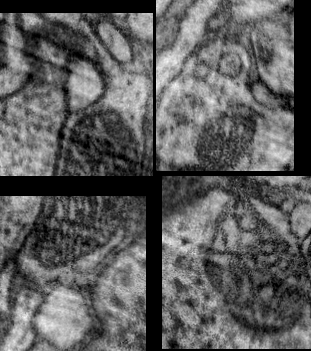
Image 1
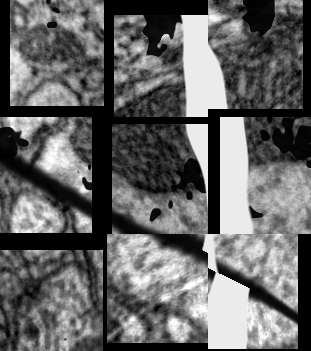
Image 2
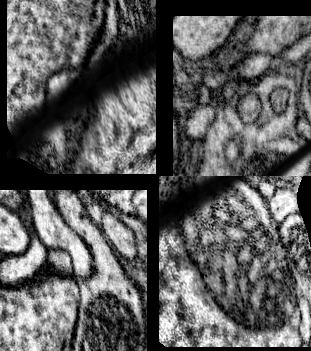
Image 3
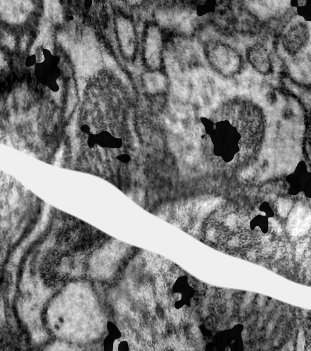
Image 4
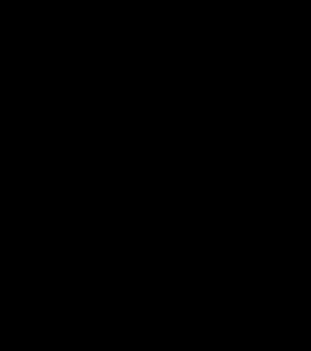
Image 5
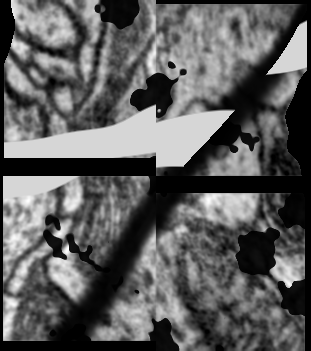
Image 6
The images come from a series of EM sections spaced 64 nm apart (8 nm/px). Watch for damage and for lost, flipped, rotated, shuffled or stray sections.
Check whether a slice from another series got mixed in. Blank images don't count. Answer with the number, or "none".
2

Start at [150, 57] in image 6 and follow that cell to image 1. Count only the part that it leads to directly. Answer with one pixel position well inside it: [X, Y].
[117, 42]

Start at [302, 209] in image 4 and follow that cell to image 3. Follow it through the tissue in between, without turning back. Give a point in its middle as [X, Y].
[285, 202]

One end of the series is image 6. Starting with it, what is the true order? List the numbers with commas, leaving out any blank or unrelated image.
6, 4, 3, 1

